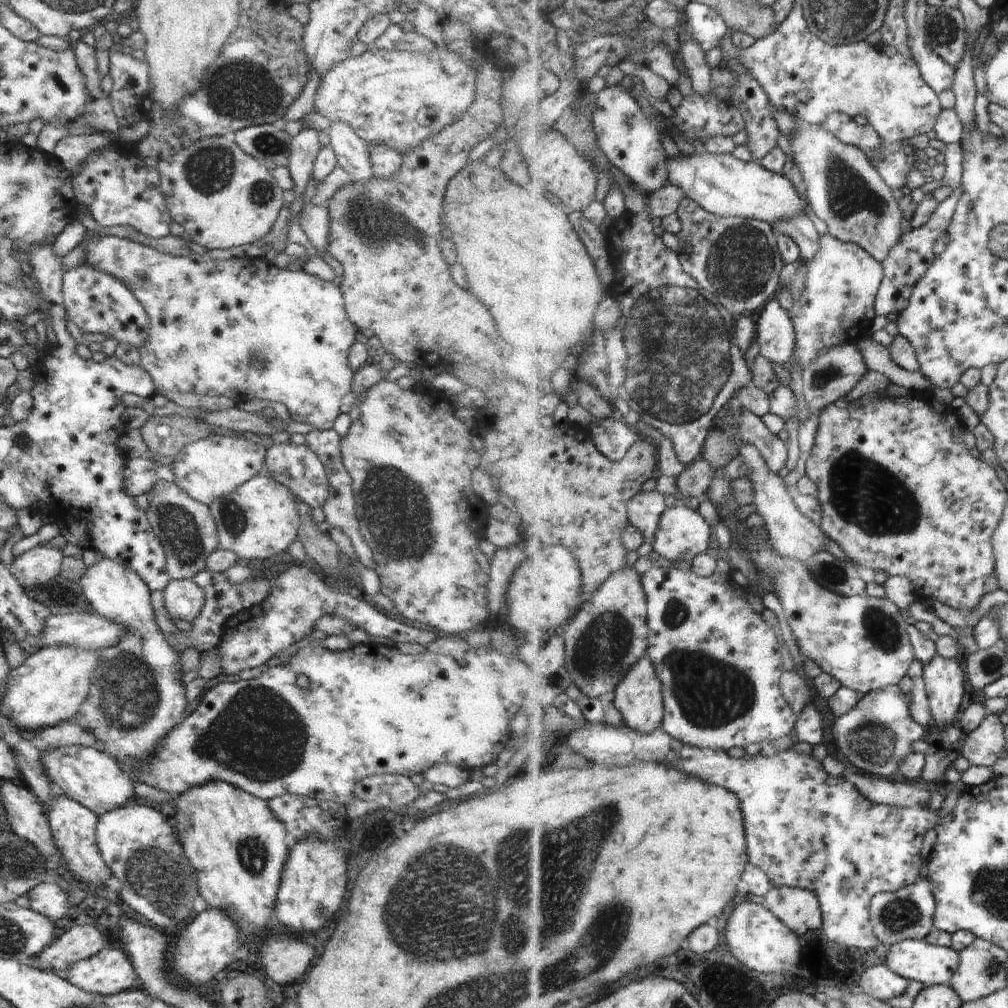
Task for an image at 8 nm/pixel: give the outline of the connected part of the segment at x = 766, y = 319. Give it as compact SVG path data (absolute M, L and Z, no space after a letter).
M777 299L757 317L760 354L776 365L786 365L797 348L797 331L791 312Z

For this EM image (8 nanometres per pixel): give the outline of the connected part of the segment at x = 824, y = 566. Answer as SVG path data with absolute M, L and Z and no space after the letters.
M822 550L808 561L804 562L812 577L824 588L830 591L849 595L865 595L866 580L860 576L858 568L845 558L836 558L827 550Z

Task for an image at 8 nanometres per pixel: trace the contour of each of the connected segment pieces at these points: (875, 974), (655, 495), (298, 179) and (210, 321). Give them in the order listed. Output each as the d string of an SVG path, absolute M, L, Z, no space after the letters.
M884 963L869 968L860 980L860 986L870 997L887 1002L907 993L911 982Z
M658 490L641 493L631 503L629 520L634 527L637 527L646 537L656 538L661 519L668 509L664 494Z
M304 127L302 131L290 142L290 159L288 160L288 170L294 181L292 189L297 197L305 192L310 175L313 174L313 163L320 153L321 144L319 142L318 131Z
M99 235L96 238L92 237L91 240L86 242L86 259L84 263L88 263L93 267L96 267L100 271L106 272L107 274L114 275L115 278L118 278L123 284L126 284L126 287L133 292L134 297L140 302L142 309L146 312L148 323L150 324L150 330L148 330L148 338L146 338L146 342L142 344L142 348L138 349L141 358L141 366L148 373L148 376L152 378L156 388L162 390L162 392L166 392L166 394L198 394L198 396L226 396L226 398L230 398L236 404L245 402L247 400L254 400L254 398L258 398L258 400L272 400L274 402L278 402L280 404L284 404L284 407L287 409L290 417L296 422L302 422L308 425L311 425L314 430L326 430L332 429L333 423L338 418L340 413L340 405L347 401L347 396L351 397L353 390L353 382L354 382L354 370L350 368L350 364L348 362L348 353L350 348L352 348L352 344L359 340L360 335L357 328L350 322L348 319L346 310L345 310L345 301L340 291L339 286L333 284L333 282L326 282L319 278L318 276L312 276L308 273L302 271L290 271L288 269L278 269L276 266L268 262L266 259L262 257L258 258L250 258L246 255L237 258L224 258L224 260L220 259L210 259L206 255L197 255L196 253L192 253L187 257L179 257L173 256L170 254L164 254L162 252L158 252L158 250L154 250L151 247L147 247L141 245L139 243L135 243L134 241L129 241L128 239L118 238L115 236L104 236L101 237Z

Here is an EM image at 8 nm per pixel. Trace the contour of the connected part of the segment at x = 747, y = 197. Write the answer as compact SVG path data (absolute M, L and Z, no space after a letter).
M702 152L669 159L669 182L679 185L687 198L696 200L707 212L720 217L759 219L775 226L779 221L806 214L808 200L802 198L788 175L772 173L760 162L744 162L734 154Z

